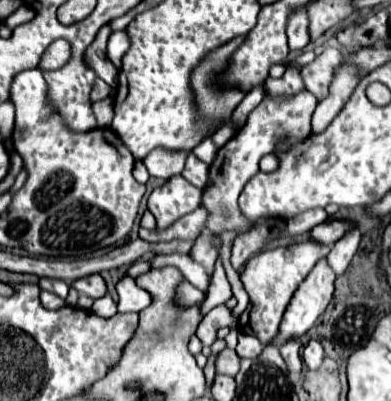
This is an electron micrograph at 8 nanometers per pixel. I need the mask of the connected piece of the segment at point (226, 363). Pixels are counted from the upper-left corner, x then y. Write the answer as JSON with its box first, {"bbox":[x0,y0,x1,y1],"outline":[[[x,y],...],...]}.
{"bbox":[215,350,241,376],"outline":[[[223,350],[219,352],[217,360],[215,360],[215,368],[217,368],[217,374],[227,374],[227,376],[235,376],[241,368],[239,364],[239,356],[235,350]]]}

